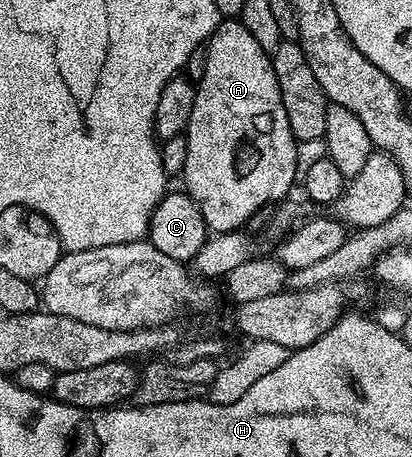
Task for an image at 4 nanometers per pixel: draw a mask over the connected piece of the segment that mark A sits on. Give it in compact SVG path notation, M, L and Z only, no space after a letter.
M227 17L222 21L216 22L215 31L211 35L210 39L207 40L206 44L207 49L207 60L205 61L205 77L201 77L197 80L197 86L195 88L195 100L193 101L193 117L189 117L189 125L187 126L187 130L185 132L187 136L187 152L185 153L185 169L183 170L181 176L181 182L184 183L182 186L185 188L186 194L191 196L192 201L197 205L197 209L201 209L201 217L205 217L205 225L207 226L208 232L211 233L222 233L224 231L237 231L240 230L244 225L243 223L247 223L251 218L254 217L255 214L258 213L262 207L267 207L270 203L278 204L280 201L278 199L283 199L287 194L291 191L291 186L296 186L297 183L297 140L293 137L293 129L289 129L289 117L285 117L285 105L281 101L281 89L277 85L277 73L273 73L273 65L271 64L271 56L265 49L261 49L261 45L257 45L256 39L253 38L252 35L249 34L249 29L245 29L245 25L240 23L238 18L235 17Z

